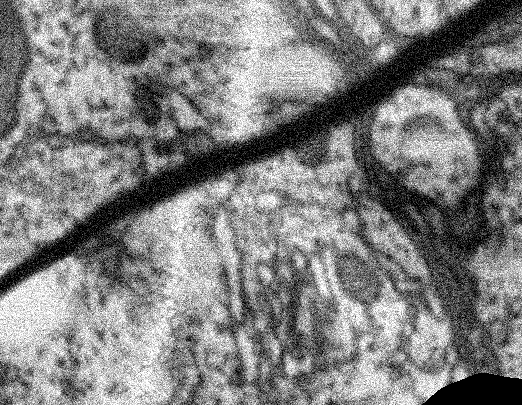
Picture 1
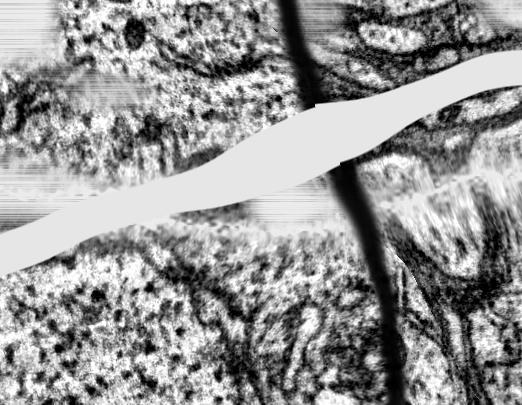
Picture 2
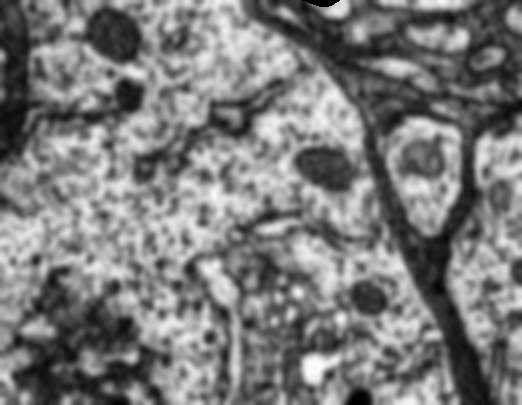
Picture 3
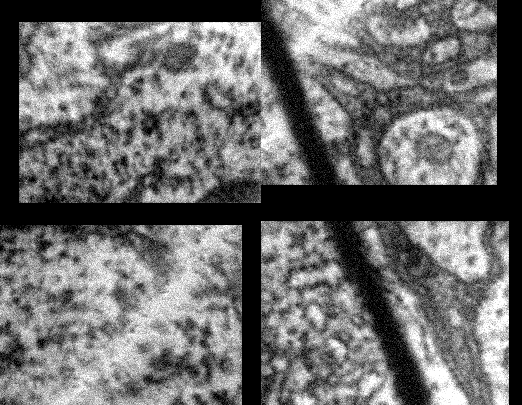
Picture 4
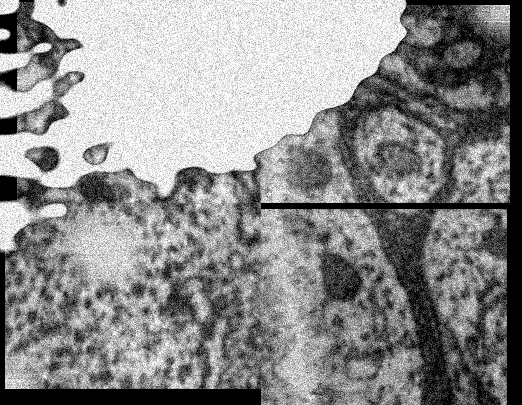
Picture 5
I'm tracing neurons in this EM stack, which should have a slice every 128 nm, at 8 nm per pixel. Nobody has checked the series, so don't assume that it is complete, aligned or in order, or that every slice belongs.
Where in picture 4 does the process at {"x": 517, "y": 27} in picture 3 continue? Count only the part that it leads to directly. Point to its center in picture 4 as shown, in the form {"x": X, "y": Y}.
{"x": 483, "y": 20}

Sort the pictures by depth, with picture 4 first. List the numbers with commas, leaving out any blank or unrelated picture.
4, 2, 1, 3, 5

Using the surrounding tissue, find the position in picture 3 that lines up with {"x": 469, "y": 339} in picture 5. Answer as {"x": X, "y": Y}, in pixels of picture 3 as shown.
{"x": 489, "y": 345}

